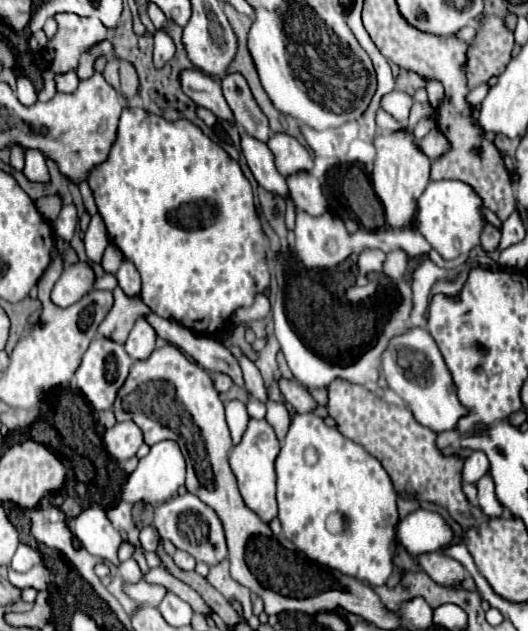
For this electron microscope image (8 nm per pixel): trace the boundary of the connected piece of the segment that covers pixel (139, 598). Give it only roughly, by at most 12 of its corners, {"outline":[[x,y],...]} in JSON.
{"outline":[[123,583],[123,591],[135,603],[157,607],[165,587]]}

